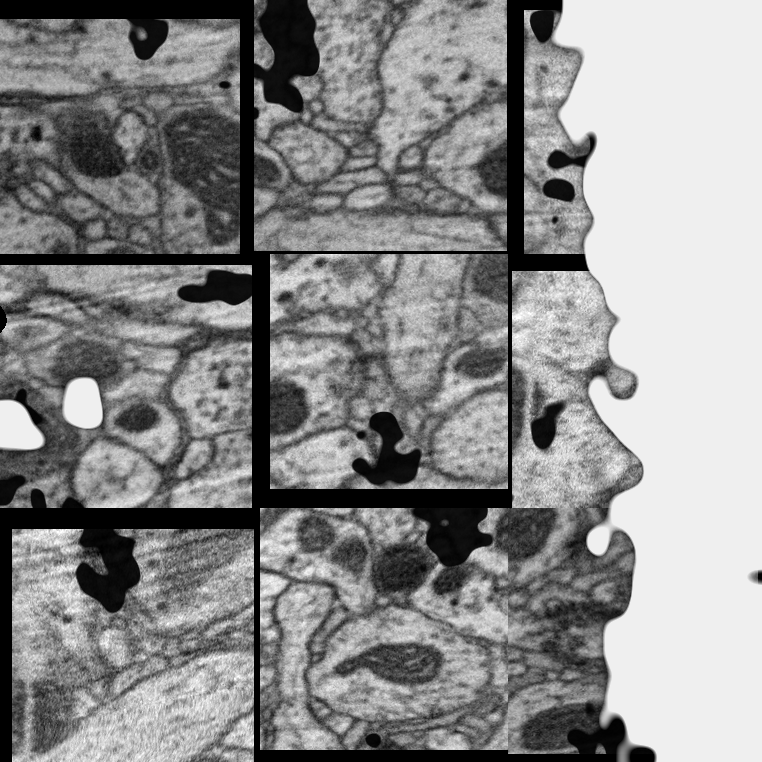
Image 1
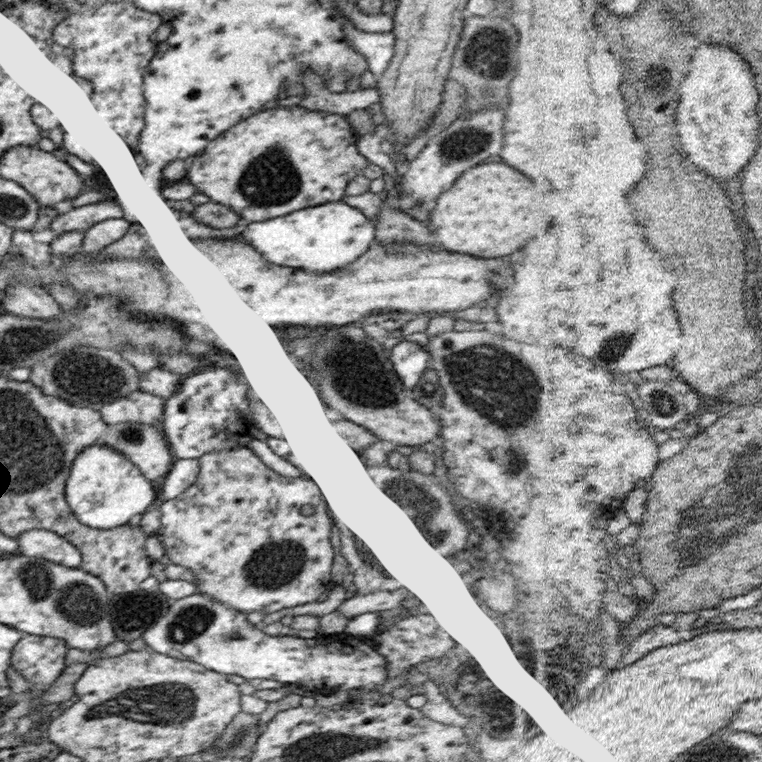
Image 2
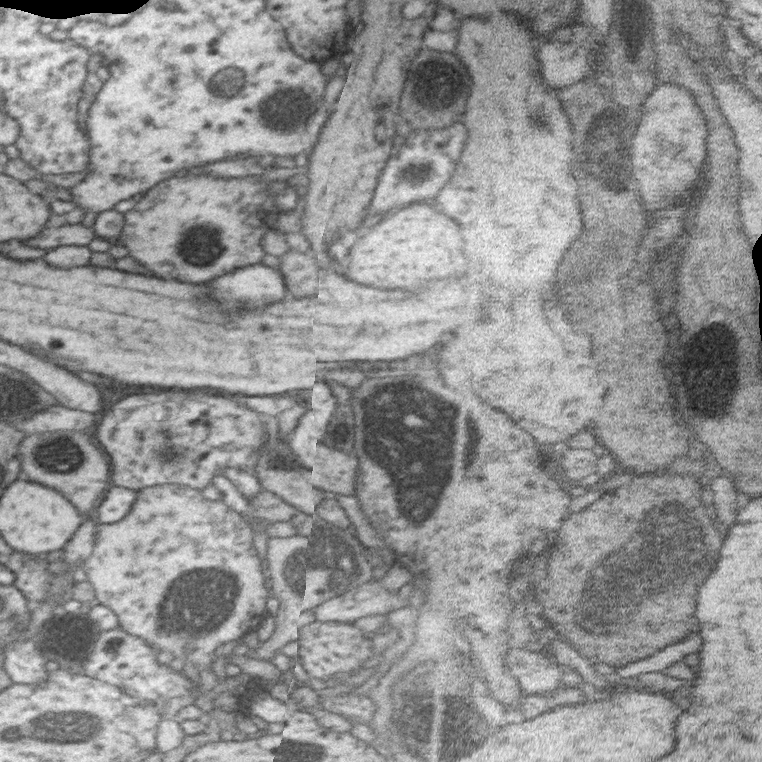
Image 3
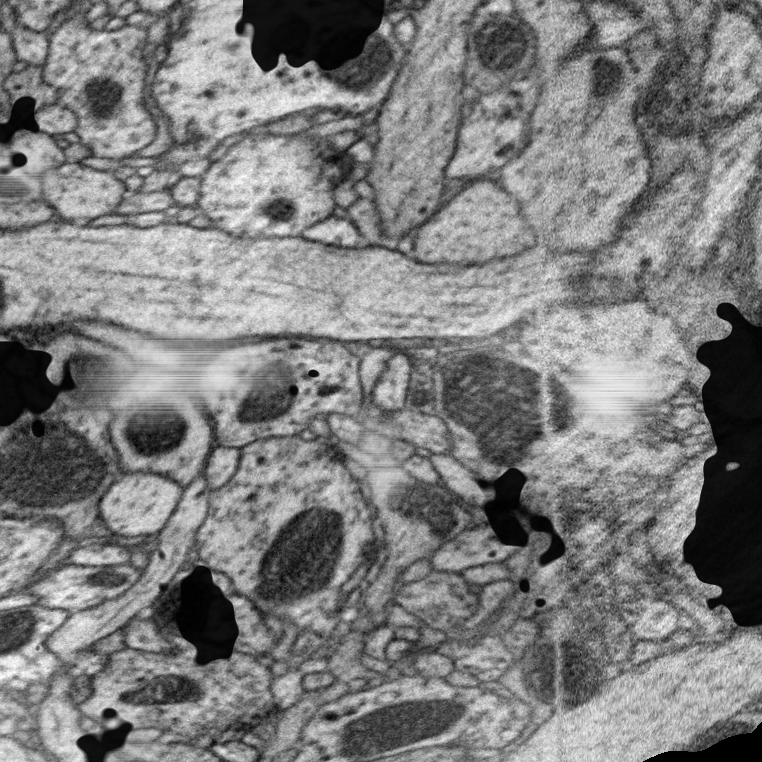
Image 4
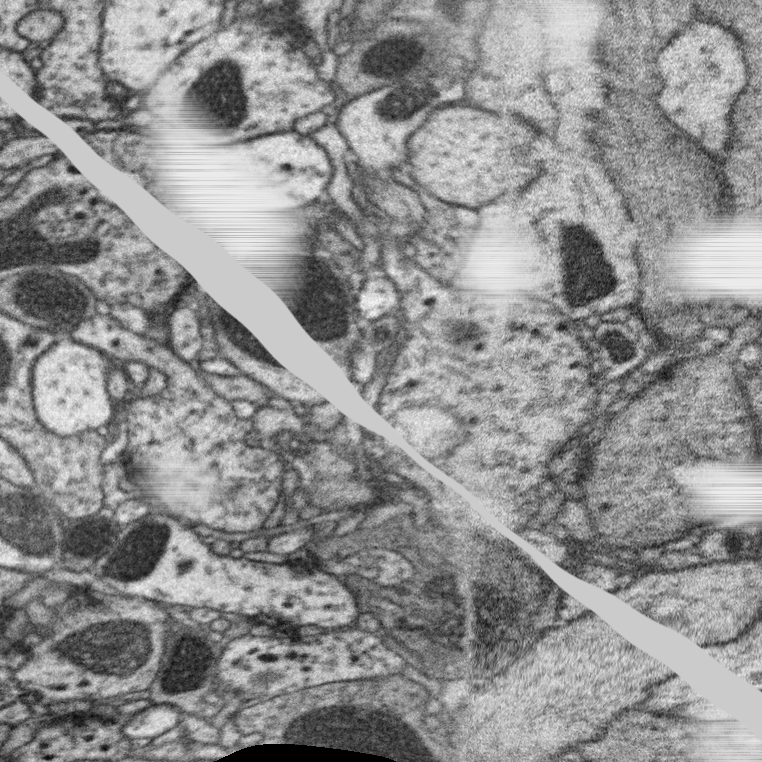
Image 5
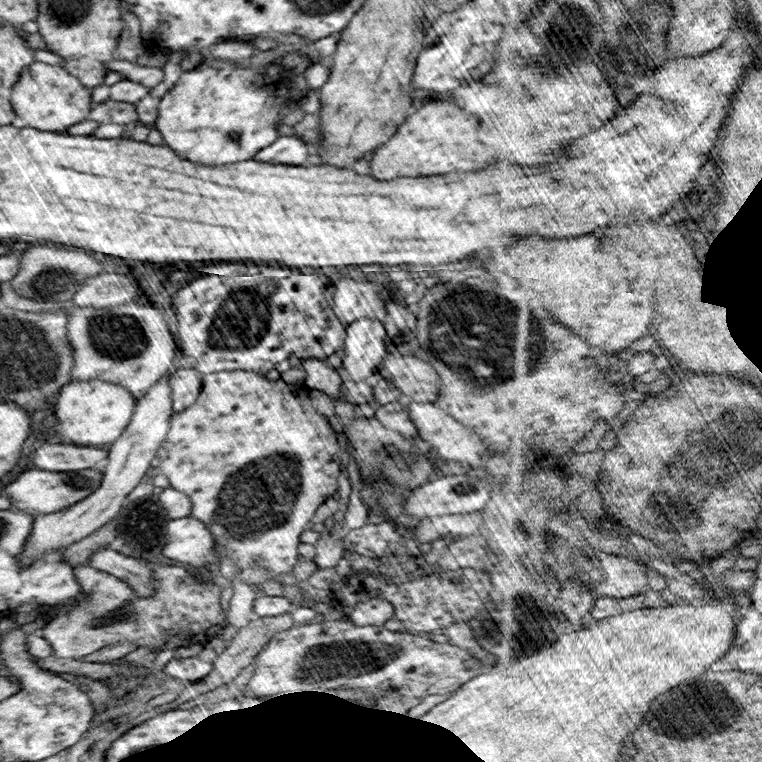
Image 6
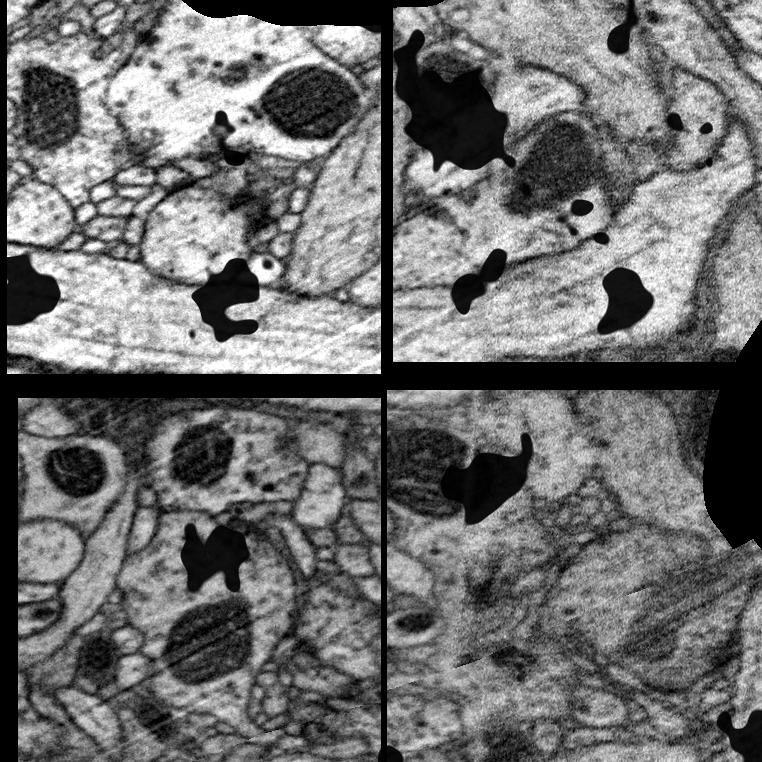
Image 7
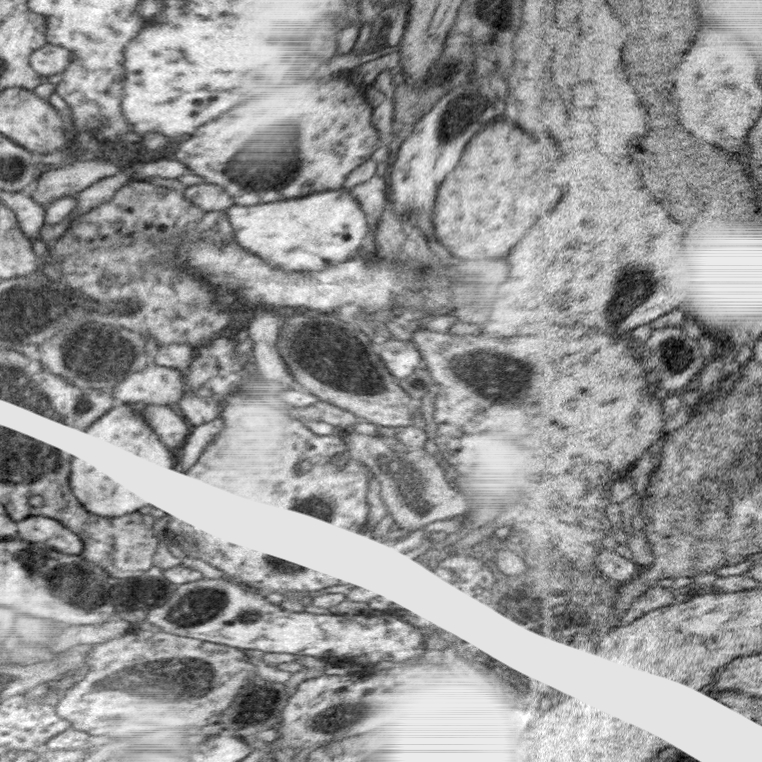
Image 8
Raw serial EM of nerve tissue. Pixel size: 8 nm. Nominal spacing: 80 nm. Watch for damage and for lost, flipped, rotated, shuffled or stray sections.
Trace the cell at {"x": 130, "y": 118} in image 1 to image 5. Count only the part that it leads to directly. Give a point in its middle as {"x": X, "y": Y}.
{"x": 380, "y": 296}

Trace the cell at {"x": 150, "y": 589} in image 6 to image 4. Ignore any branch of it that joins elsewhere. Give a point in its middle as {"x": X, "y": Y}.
{"x": 141, "y": 634}

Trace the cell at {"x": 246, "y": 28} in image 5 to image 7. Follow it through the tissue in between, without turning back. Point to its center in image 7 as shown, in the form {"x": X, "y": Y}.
{"x": 195, "y": 237}

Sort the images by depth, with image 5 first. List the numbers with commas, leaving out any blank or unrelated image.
5, 8, 2, 1, 3, 4, 6, 7

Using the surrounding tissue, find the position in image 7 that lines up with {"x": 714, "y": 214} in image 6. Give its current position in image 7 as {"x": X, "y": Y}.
{"x": 697, "y": 336}

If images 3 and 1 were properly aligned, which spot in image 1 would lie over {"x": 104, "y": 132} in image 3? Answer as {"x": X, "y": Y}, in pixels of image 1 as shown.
{"x": 400, "y": 71}

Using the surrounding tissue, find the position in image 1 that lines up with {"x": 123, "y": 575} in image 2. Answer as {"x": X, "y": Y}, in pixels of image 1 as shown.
{"x": 391, "y": 528}

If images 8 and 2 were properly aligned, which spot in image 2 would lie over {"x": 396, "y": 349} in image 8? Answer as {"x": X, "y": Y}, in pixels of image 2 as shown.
{"x": 410, "y": 351}

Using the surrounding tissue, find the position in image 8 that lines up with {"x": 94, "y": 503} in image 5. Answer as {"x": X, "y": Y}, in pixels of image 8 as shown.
{"x": 141, "y": 567}

